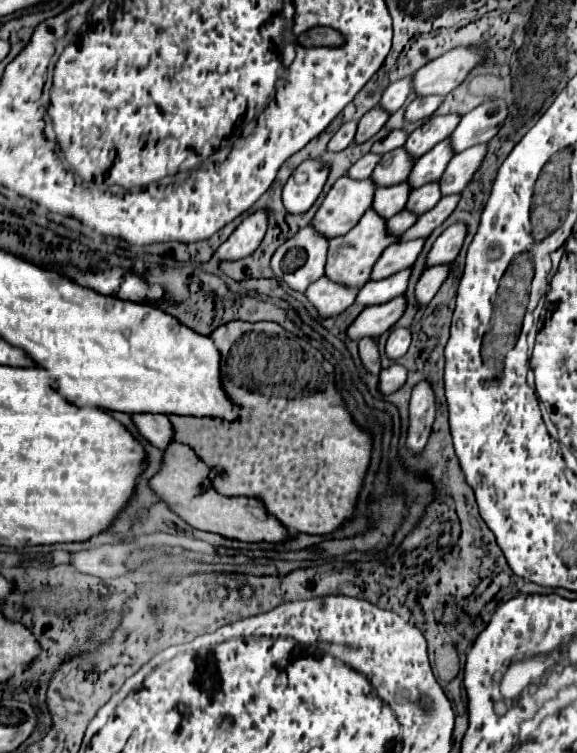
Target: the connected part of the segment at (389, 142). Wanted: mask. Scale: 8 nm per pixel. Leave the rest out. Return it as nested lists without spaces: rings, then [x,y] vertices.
[[[394,129],[388,137],[384,137],[384,139],[376,141],[376,143],[372,145],[372,153],[384,155],[384,153],[388,153],[388,151],[396,149],[396,147],[402,147],[402,145],[406,143],[406,137],[408,137],[408,133],[406,133],[404,129]]]

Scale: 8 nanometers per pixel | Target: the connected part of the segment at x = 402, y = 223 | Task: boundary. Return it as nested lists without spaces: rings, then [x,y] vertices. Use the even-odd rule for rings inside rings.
[[[402,209],[400,213],[396,213],[394,217],[388,219],[388,233],[392,235],[402,235],[406,229],[410,229],[410,225],[414,225],[418,221],[418,215],[408,211],[408,209]]]

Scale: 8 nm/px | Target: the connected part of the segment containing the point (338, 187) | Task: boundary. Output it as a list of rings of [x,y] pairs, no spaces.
[[[348,175],[340,177],[328,191],[320,209],[316,211],[312,225],[326,237],[346,235],[372,207],[376,185],[372,179],[352,179]]]

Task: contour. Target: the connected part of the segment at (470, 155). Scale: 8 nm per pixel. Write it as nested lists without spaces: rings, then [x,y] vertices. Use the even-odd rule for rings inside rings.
[[[480,143],[462,153],[456,153],[440,179],[442,195],[460,193],[468,185],[468,181],[472,181],[476,169],[480,169],[486,151],[488,151],[488,145]]]

